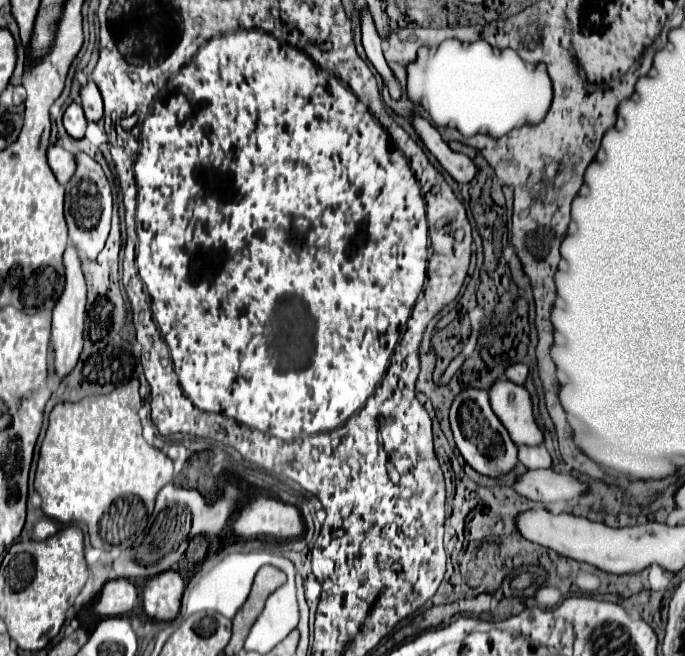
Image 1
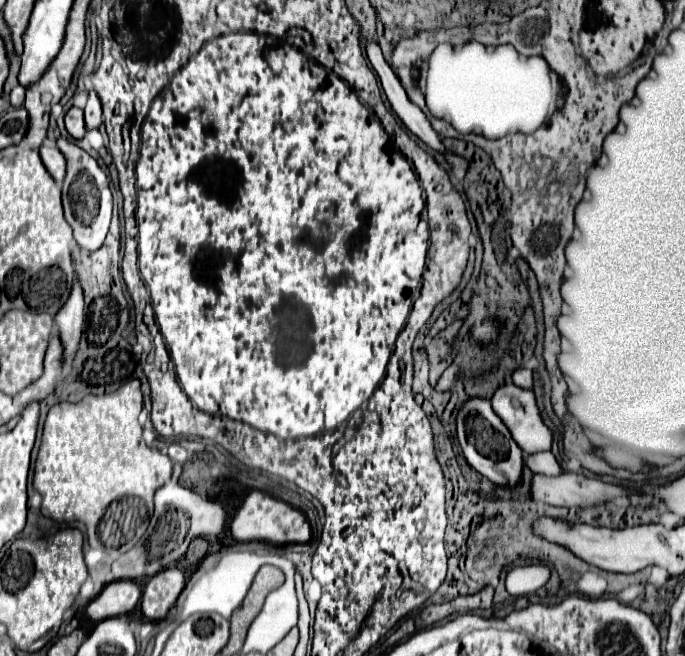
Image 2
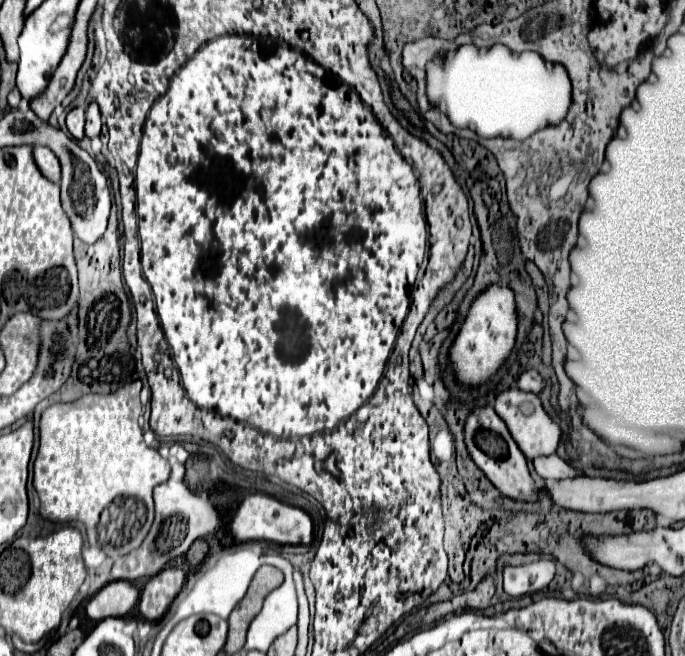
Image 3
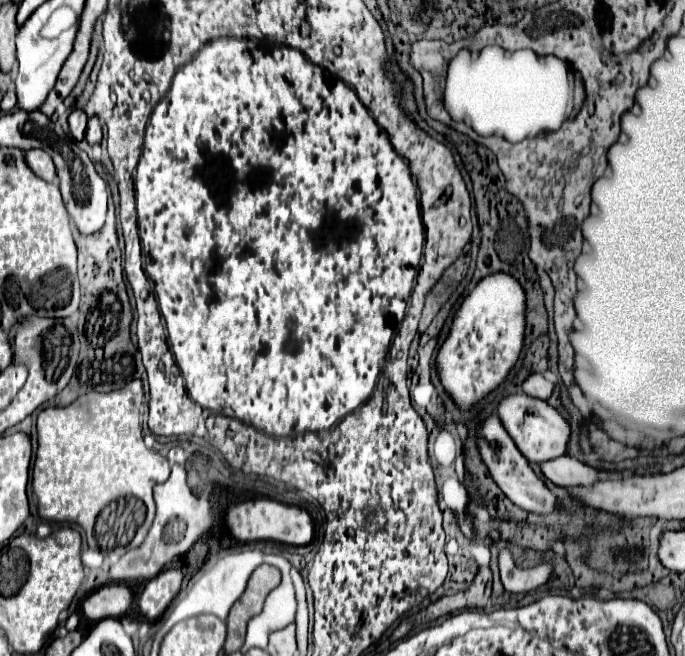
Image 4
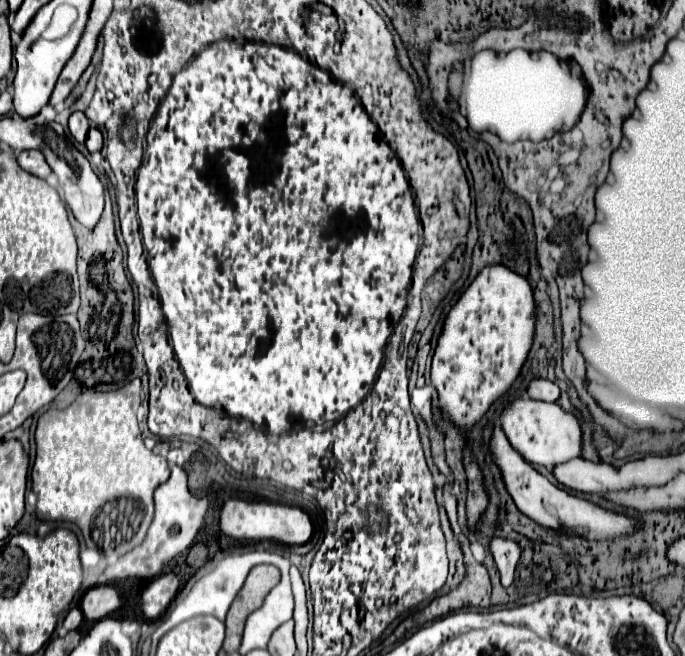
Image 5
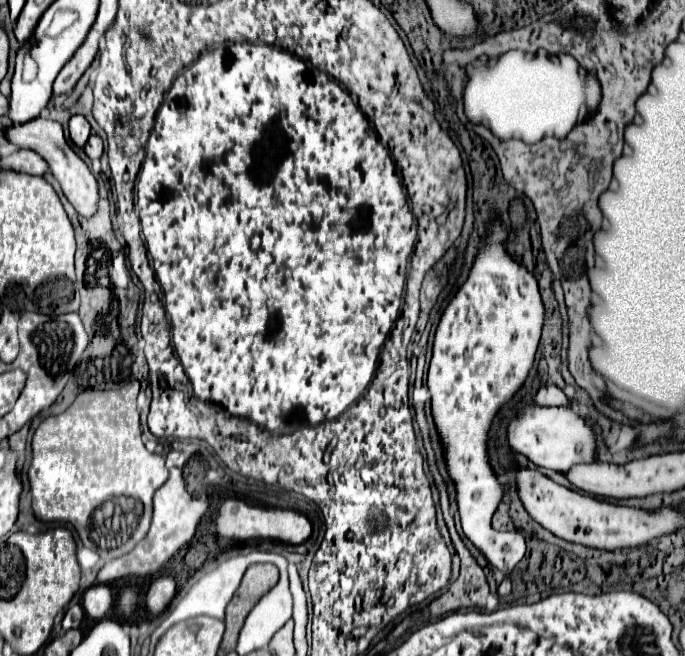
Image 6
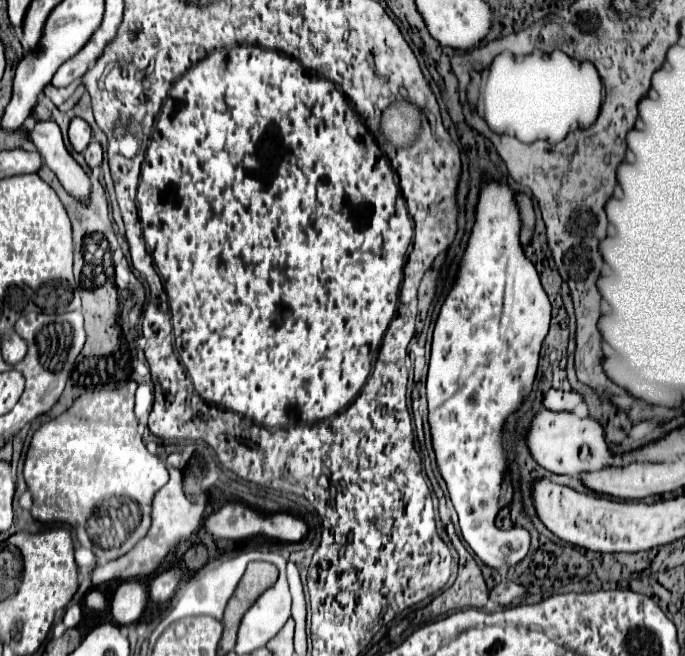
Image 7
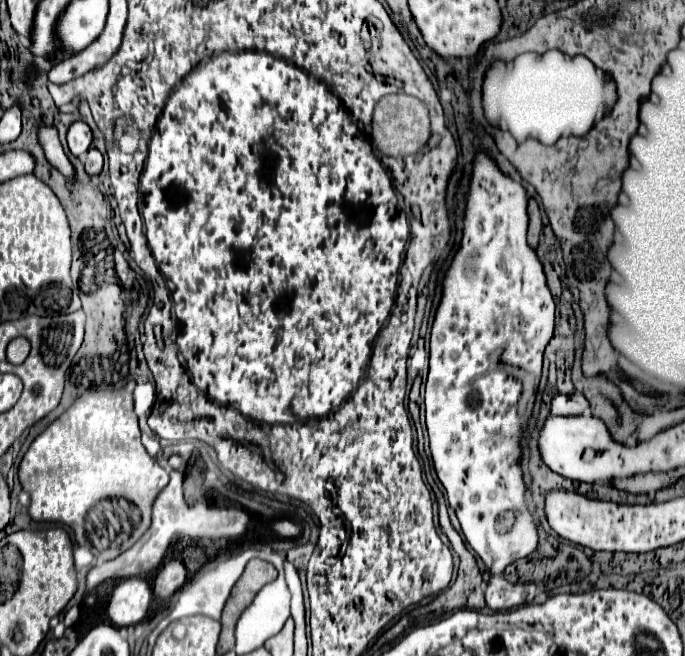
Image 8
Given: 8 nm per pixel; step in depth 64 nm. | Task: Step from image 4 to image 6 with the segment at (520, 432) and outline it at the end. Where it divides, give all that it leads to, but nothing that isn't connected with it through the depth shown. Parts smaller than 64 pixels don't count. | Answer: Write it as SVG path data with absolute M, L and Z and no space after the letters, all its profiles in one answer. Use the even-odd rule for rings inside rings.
M530 406L524 408L508 426L510 446L524 454L530 462L542 468L550 468L556 472L568 472L576 464L594 464L596 462L596 432L594 428L574 414L570 408L544 408Z

